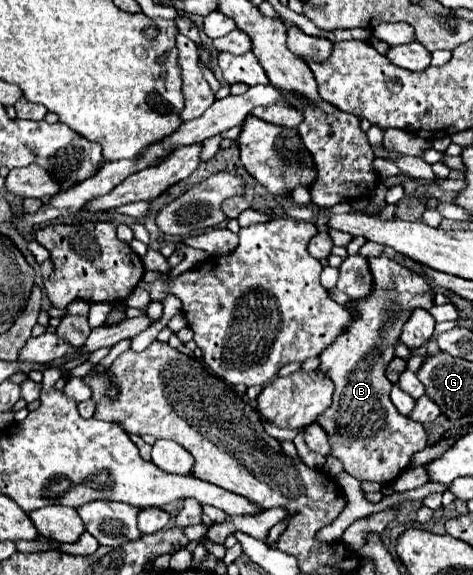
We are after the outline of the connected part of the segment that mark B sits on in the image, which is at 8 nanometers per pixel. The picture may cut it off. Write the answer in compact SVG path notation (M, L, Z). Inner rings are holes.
M370 257L370 271L374 275L374 295L366 303L354 303L360 319L352 321L346 335L320 355L322 375L334 383L332 405L318 417L318 425L326 431L332 455L344 463L344 471L358 481L376 481L390 485L408 465L416 451L426 447L426 431L420 423L398 413L390 401L392 383L384 371L394 357L394 345L400 339L402 325L414 307L430 309L432 291L422 275L394 263L386 257Z

